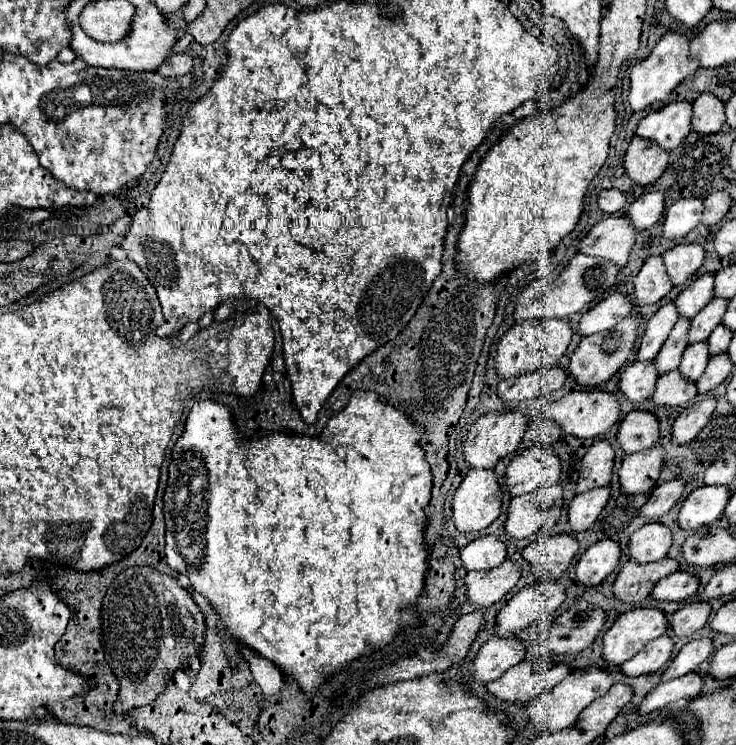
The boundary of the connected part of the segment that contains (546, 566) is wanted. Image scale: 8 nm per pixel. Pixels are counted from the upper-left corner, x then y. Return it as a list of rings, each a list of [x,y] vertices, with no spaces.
[[[557,534],[547,540],[537,540],[523,550],[523,558],[531,562],[535,576],[559,578],[569,566],[579,550],[579,540],[575,534]]]

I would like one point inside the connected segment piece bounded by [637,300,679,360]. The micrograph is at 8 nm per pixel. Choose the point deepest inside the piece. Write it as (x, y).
(658, 328)

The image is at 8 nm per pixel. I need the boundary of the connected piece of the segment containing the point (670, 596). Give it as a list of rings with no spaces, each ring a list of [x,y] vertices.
[[[677,570],[665,578],[661,578],[653,592],[651,592],[651,598],[657,600],[657,602],[681,602],[681,600],[687,600],[689,596],[693,596],[699,588],[699,576],[697,574],[691,574],[691,572],[683,572],[683,570]]]

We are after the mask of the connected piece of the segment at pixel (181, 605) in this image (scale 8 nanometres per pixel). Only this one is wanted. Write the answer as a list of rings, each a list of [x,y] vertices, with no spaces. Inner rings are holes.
[[[127,568],[121,572],[115,582],[109,586],[103,608],[101,608],[101,640],[105,648],[105,660],[111,666],[113,674],[119,678],[119,700],[115,704],[115,714],[125,714],[127,710],[147,706],[153,702],[167,684],[173,682],[173,674],[189,666],[193,656],[201,654],[205,646],[205,616],[199,606],[193,602],[191,594],[177,584],[169,574],[161,574],[153,568]]]

